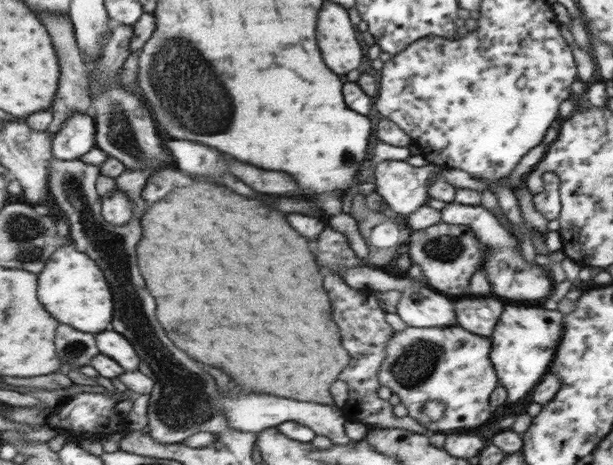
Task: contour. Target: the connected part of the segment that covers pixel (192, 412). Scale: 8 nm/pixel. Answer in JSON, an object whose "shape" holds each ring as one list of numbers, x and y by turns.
{"shape":[[53,157,47,166,48,185,51,190,51,197,55,201,55,205,69,218,71,223,71,231,73,241,77,251,82,251,94,259,103,272,105,278,109,281,113,299,115,299,115,317,111,329,122,333,133,343,135,351,140,358,139,370,145,373,149,378,153,379,157,388,151,393,148,417,150,420,150,435,157,441,168,444,179,445,193,437,196,434,206,432,209,434,223,434,226,432,237,431,230,425,227,409,223,408,223,403,217,403,219,399,219,387,217,387,217,379,205,371,197,361,189,359,189,355,185,355,179,347,173,345,173,341,167,337,165,329,161,327,161,323,155,317,155,297,151,295,151,291,145,285,145,279,139,271,139,261,137,261,137,241,143,237,143,229,135,223,129,223,129,227,117,227,105,220,102,214,101,197,99,191,95,187,97,177,101,176,99,166,91,165,77,159,75,161,63,161]]}

